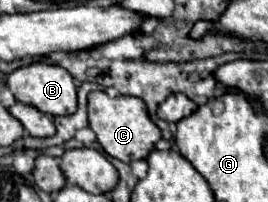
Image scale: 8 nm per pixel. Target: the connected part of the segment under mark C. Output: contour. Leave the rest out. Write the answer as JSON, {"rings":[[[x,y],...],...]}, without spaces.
{"rings":[[[90,92],[88,96],[88,120],[90,128],[96,132],[98,142],[102,148],[112,156],[122,162],[132,162],[134,158],[146,158],[156,142],[162,138],[158,126],[150,120],[148,110],[142,100],[136,96],[116,96],[110,98],[106,92]]]}

